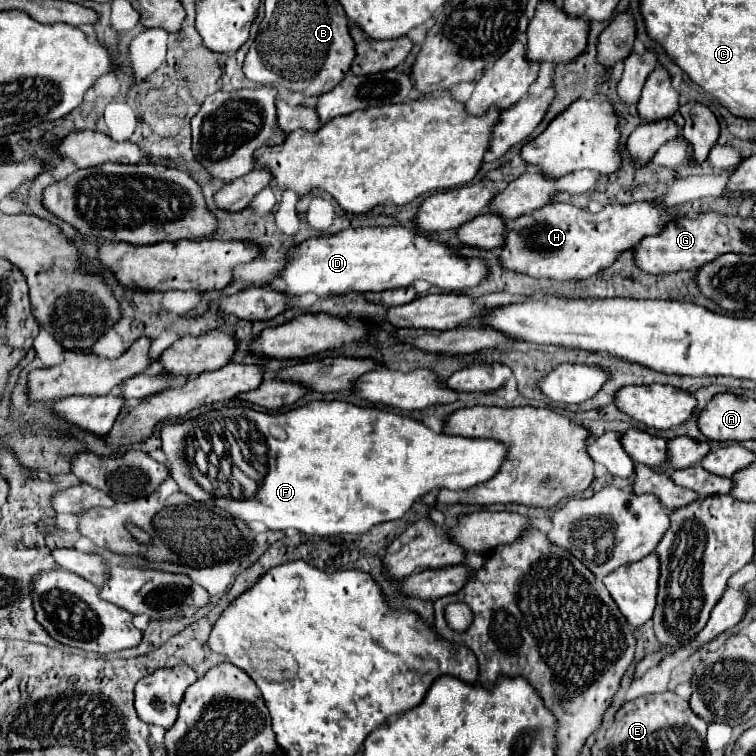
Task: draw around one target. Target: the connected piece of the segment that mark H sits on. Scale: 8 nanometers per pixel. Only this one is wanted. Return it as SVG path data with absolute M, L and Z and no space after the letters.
M548 203L548 207L506 221L506 243L498 263L506 271L536 279L582 281L610 267L622 251L638 245L646 235L660 233L664 211L666 207L656 207L654 203L606 205L600 213L588 213L568 203Z

